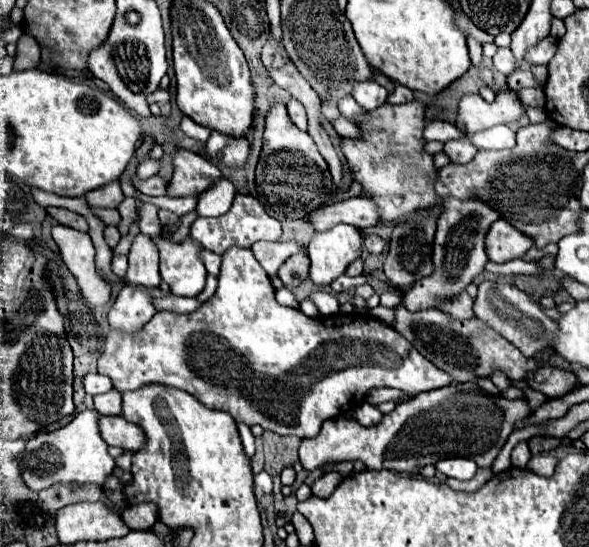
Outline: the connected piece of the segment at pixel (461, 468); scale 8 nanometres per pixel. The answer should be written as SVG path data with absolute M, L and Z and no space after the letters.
M451 457L445 461L437 463L437 471L441 471L445 477L455 477L455 479L471 479L477 471L477 465L467 459L467 457Z

